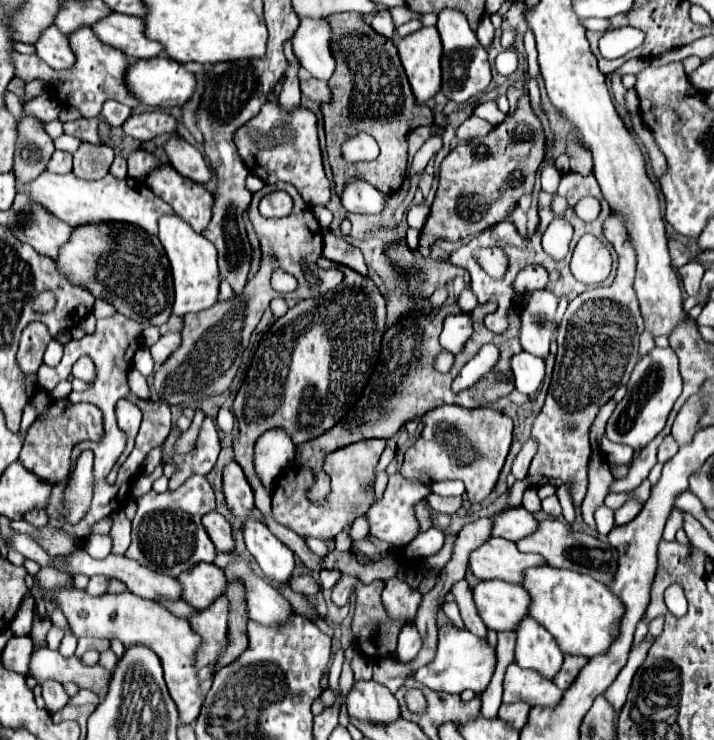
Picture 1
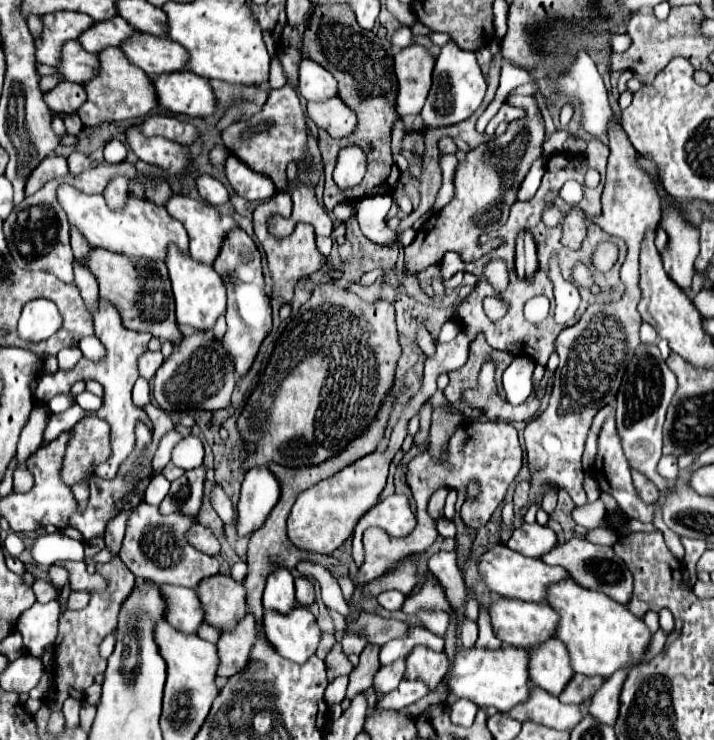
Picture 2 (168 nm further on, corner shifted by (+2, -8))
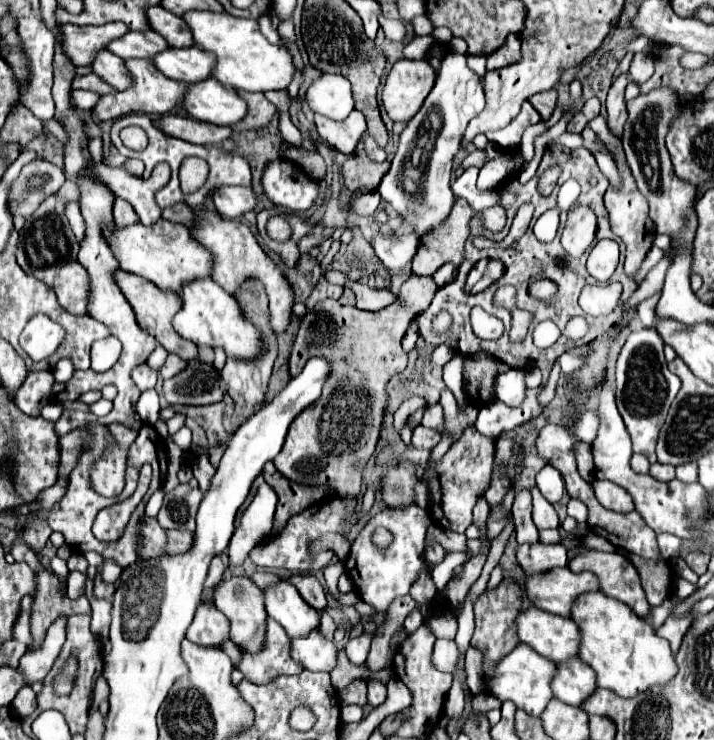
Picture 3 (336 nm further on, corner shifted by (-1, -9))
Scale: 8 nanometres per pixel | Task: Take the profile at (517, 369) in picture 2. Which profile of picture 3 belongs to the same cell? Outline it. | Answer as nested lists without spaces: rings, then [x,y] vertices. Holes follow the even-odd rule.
[[[511,368],[509,372],[499,374],[495,396],[507,406],[521,406],[525,400],[525,370]]]

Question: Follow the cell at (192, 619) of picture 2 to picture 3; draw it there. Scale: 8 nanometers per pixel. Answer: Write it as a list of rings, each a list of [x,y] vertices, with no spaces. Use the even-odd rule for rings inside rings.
[[[201,602],[185,638],[201,646],[221,646],[229,638],[229,620],[213,604]]]

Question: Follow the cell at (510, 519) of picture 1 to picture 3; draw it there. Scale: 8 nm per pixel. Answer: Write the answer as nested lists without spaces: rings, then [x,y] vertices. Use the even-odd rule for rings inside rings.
[[[519,544],[517,562],[527,572],[545,572],[555,566],[567,566],[567,550],[563,544]]]

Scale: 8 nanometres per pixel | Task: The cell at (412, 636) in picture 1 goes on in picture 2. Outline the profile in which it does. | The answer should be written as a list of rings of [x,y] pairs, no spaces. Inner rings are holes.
[[[398,659],[394,661],[392,665],[386,665],[386,667],[380,667],[380,671],[374,675],[374,683],[372,687],[380,693],[390,693],[404,677],[404,669],[406,669],[406,663],[404,659]]]

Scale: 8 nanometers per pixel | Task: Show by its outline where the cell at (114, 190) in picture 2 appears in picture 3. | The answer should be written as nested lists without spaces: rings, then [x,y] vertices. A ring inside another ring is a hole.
[[[115,198],[115,204],[113,204],[113,218],[119,226],[127,226],[127,224],[133,224],[133,222],[139,222],[133,206],[123,200],[123,198]]]

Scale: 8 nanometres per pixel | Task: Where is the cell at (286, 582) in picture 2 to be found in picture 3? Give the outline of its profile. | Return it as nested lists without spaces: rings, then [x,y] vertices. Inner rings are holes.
[[[279,580],[275,584],[269,584],[265,590],[265,610],[269,618],[277,620],[289,638],[299,638],[303,634],[309,634],[309,630],[319,626],[319,614],[313,610],[293,588],[291,582]]]

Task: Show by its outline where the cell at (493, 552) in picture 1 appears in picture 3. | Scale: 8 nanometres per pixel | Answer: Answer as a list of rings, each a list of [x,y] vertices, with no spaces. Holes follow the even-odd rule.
[[[551,568],[547,572],[525,574],[525,596],[533,606],[569,618],[573,600],[583,594],[599,590],[597,578],[591,572],[569,572],[567,568]]]

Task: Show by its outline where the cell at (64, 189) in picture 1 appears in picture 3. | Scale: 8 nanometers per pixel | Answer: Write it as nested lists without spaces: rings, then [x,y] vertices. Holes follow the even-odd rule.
[[[161,218],[151,226],[137,222],[137,224],[123,228],[123,226],[117,226],[115,222],[111,222],[103,228],[103,234],[105,234],[105,240],[111,246],[115,258],[119,260],[121,270],[147,278],[163,290],[179,292],[183,282],[201,278],[201,276],[209,276],[209,266],[211,266],[209,252],[201,250],[201,246],[197,246],[197,242],[189,236],[187,226],[183,226],[183,224]]]

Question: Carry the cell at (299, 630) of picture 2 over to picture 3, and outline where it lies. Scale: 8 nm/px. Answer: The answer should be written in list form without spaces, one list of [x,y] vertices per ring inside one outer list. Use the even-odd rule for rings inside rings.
[[[319,628],[311,630],[303,638],[291,640],[291,658],[307,670],[329,672],[335,666],[335,656],[337,656],[337,646],[329,642]]]

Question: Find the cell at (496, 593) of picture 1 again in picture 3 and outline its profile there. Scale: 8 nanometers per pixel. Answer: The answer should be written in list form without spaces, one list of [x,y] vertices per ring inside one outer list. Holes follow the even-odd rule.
[[[531,606],[517,614],[513,626],[523,644],[553,662],[577,656],[579,630],[571,618],[559,618]]]

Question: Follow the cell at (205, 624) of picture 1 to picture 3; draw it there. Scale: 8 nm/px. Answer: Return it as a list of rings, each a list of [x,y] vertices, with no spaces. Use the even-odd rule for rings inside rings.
[[[273,618],[267,620],[263,648],[255,654],[243,652],[237,670],[253,684],[267,684],[279,674],[301,674],[303,666],[289,658],[289,636]]]

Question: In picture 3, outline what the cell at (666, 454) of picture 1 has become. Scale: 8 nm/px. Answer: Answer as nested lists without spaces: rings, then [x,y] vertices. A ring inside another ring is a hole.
[[[653,464],[651,466],[651,472],[649,472],[655,480],[661,480],[661,482],[669,482],[675,478],[675,468],[669,466],[669,464]]]

